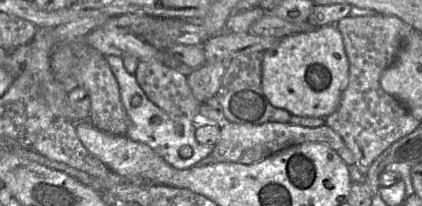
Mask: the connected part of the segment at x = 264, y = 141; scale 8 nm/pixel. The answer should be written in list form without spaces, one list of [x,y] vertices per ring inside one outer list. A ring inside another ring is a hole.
[[[228,122],[220,127],[218,141],[210,154],[196,165],[209,165],[221,162],[234,162],[253,164],[286,148],[305,142],[323,143],[332,148],[347,165],[354,163],[352,152],[346,146],[342,137],[327,125],[318,127],[303,127],[280,122],[267,122],[264,124],[239,124]]]

